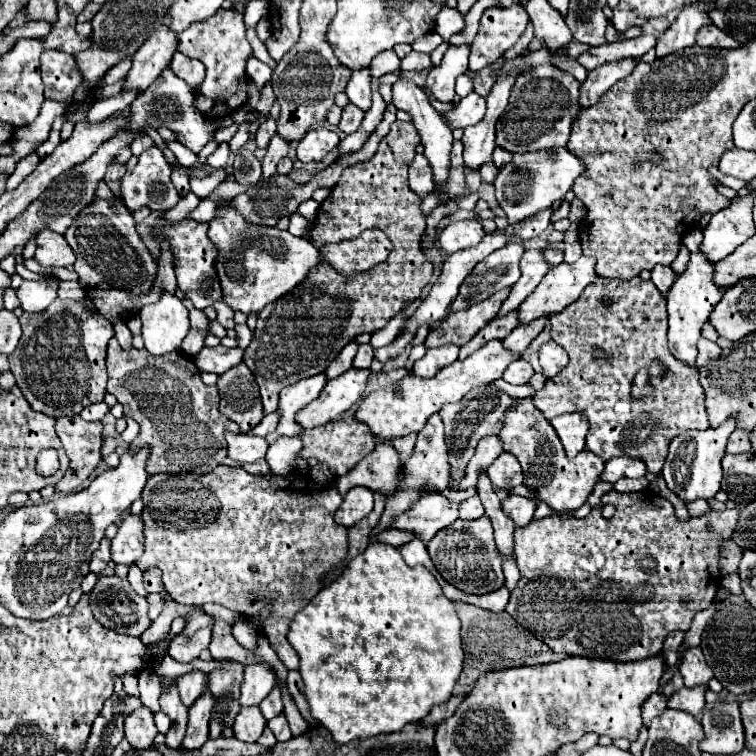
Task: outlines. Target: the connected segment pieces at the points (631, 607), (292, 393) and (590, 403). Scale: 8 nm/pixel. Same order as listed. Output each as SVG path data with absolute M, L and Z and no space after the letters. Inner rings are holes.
M611 490L607 494L601 496L603 504L613 504L617 508L615 516L611 520L605 520L601 516L601 508L593 508L589 512L589 516L585 518L573 518L573 516L565 516L565 514L553 514L549 518L543 518L539 522L531 522L529 526L523 528L515 528L515 558L517 558L517 566L521 570L521 578L515 586L515 590L511 592L509 604L507 604L507 612L521 624L525 626L531 634L535 634L535 638L541 638L541 642L545 642L553 652L559 654L569 654L569 656L585 656L585 658L603 658L603 660L615 660L615 662L629 662L629 660L643 660L649 658L657 652L661 652L663 640L667 638L669 632L673 630L689 630L691 620L695 616L695 612L711 606L719 584L721 584L721 576L719 576L719 558L721 558L721 542L723 540L731 540L737 518L739 518L739 508L733 510L709 510L703 516L697 518L689 518L687 522L681 522L675 516L675 508L669 500L665 500L663 496L647 490L647 492L629 492L629 494L621 494L617 490Z
M317 374L317 376L311 376L311 378L303 378L299 380L297 384L291 384L287 386L281 394L279 394L279 406L277 406L277 412L279 412L279 424L277 428L265 436L265 440L269 444L273 444L277 438L281 436L289 436L289 438L295 438L299 432L301 432L301 426L297 426L297 420L295 420L295 414L307 406L309 402L313 402L319 392L323 390L327 378L325 374Z
M599 276L597 282L581 292L577 302L565 306L561 314L553 314L549 322L551 338L567 350L569 364L561 374L545 380L545 386L533 396L533 402L547 420L555 414L585 414L589 418L587 450L593 450L603 460L615 456L641 458L649 472L659 474L669 442L679 432L709 428L699 368L673 358L667 346L665 298L651 280L633 278L621 282ZM605 298L611 300L609 306L605 306ZM655 358L660 360L656 373L652 370ZM645 367L649 368L649 383L655 392L633 400L629 386L637 370ZM663 368L669 368L670 374L659 378Z

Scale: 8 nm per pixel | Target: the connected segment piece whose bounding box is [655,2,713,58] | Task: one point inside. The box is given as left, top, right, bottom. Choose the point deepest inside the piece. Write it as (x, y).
(682, 33)

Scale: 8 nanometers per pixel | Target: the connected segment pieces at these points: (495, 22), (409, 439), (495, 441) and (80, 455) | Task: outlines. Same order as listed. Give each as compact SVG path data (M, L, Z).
M487 8L479 32L471 44L469 70L477 72L495 62L507 48L511 48L529 24L529 14L523 8Z
M411 433L401 438L395 438L395 440L391 442L391 446L393 446L393 448L395 448L397 452L399 452L399 456L401 456L401 460L403 460L403 462L411 457L416 443L416 439L417 434Z
M485 436L477 448L475 448L475 454L471 458L471 462L467 464L467 472L461 480L455 480L451 486L453 490L465 490L465 488L475 488L477 482L479 482L479 476L481 472L487 470L487 466L503 452L501 448L501 442L497 436Z
M81 416L57 418L57 436L69 456L69 470L55 484L57 492L75 490L101 460L101 422L87 422Z

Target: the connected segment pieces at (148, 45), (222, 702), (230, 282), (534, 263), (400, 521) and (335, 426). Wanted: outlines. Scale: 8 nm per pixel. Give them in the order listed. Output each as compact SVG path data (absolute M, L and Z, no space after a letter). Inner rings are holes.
M157 28L137 50L133 56L133 66L123 80L125 90L147 90L153 80L161 74L165 66L169 66L173 54L177 50L177 34L169 28Z
M219 660L219 668L209 674L209 688L217 698L217 706L211 714L209 738L219 738L223 724L233 724L239 712L239 688L243 682L245 666L235 660Z
M219 208L217 216L209 222L207 234L219 248L217 276L221 280L223 300L233 310L245 314L257 314L267 304L299 286L311 270L315 270L321 256L309 240L297 238L289 230L279 230L275 226L249 224L233 208Z
M543 248L527 250L521 258L521 278L511 288L511 294L505 300L499 314L507 314L507 312L515 310L527 298L527 294L531 294L535 290L535 286L541 282L541 278L547 274L547 270L549 270L549 264L545 262L545 250Z
M429 494L411 506L409 512L397 516L393 526L399 530L415 532L423 542L431 540L441 528L459 518L461 502L449 502L443 494Z
M353 416L335 420L335 422L327 422L325 426L315 426L313 430L303 430L299 434L299 438L303 442L303 448L297 456L303 460L315 458L319 464L325 464L335 478L347 474L359 462L359 456L371 454L373 446L375 446L369 426L365 426L363 422L357 422L357 418L353 418Z

